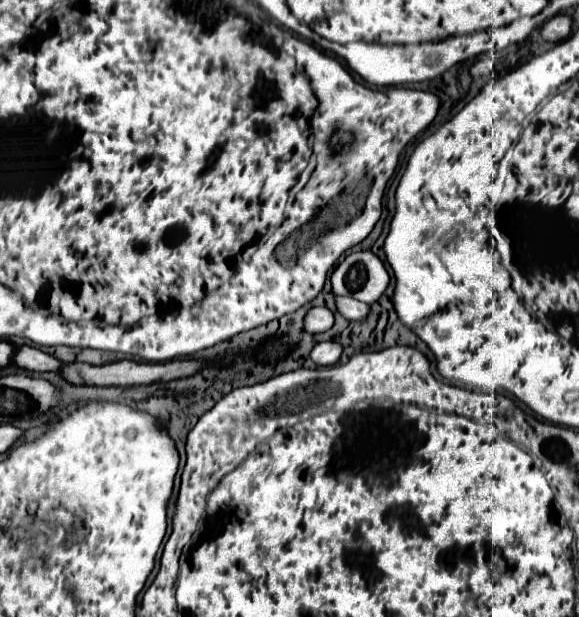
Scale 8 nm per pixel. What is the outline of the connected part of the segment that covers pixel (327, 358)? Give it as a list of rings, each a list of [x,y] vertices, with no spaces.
[[[316,343],[310,357],[318,365],[336,365],[342,357],[344,347],[340,343]]]

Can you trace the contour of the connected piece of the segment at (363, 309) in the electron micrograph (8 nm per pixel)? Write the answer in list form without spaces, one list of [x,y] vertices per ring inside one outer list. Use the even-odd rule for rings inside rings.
[[[336,297],[336,307],[338,307],[338,313],[342,317],[346,317],[348,321],[362,321],[370,311],[368,305],[360,303],[352,297]]]

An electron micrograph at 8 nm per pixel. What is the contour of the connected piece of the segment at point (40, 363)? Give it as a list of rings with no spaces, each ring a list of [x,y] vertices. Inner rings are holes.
[[[24,345],[24,347],[18,347],[16,357],[14,357],[14,365],[28,369],[28,371],[44,373],[44,371],[60,371],[62,361],[58,361],[54,355],[48,355],[40,349]]]

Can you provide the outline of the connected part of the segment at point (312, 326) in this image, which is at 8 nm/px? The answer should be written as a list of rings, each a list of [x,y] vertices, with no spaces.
[[[314,307],[304,317],[304,329],[308,333],[314,333],[314,335],[328,331],[332,325],[334,325],[334,315],[326,307]]]

